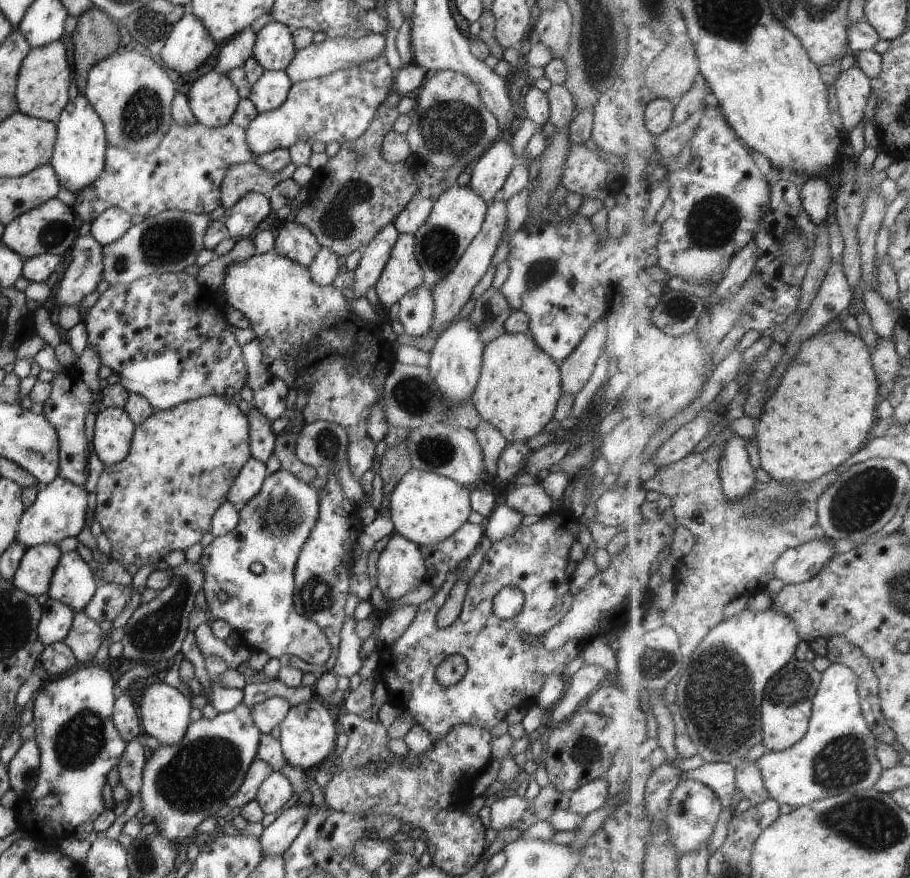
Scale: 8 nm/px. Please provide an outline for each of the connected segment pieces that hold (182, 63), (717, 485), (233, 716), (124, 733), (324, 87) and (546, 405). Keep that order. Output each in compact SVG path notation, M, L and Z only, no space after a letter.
M187 9L171 26L165 45L159 52L163 64L175 73L195 71L213 52L216 43L207 33L203 22Z
M717 446L707 450L692 453L674 464L655 468L636 478L632 487L651 502L662 503L675 522L688 529L694 537L691 551L684 556L685 564L677 566L677 577L672 603L669 608L661 611L664 625L671 626L679 634L685 662L689 663L691 656L699 652L701 646L711 630L715 630L721 622L727 622L723 610L735 596L745 595L747 592L757 592L757 588L765 588L769 576L775 576L775 562L779 561L788 549L793 549L815 540L827 538L826 531L820 526L818 503L831 486L838 480L837 472L825 474L815 482L783 483L771 477L768 482L756 480L755 485L745 495L729 499L722 486L718 473L720 453Z
M242 702L227 713L217 713L212 720L201 718L196 722L190 722L183 738L176 744L159 745L153 751L150 758L146 759L142 772L142 784L140 789L142 810L153 817L156 825L156 833L163 836L177 852L177 847L184 839L193 837L190 845L197 846L199 850L205 844L211 844L214 834L200 834L196 827L207 818L221 813L223 802L234 794L243 782L243 778L249 764L256 758L259 730L253 725L250 713L252 707L247 707Z
M125 693L117 695L109 721L115 726L119 737L125 743L142 733L135 701Z
M384 55L377 56L375 60L361 62L357 66L351 66L349 70L337 70L320 78L307 81L295 82L286 95L286 100L277 109L267 113L258 113L255 118L249 122L245 129L245 144L253 158L259 158L276 150L278 147L289 149L293 144L300 141L313 143L319 141L324 145L336 142L341 145L358 138L363 130L367 129L377 106L387 98L391 91L395 71L390 70Z
M503 332L485 344L477 385L469 400L480 420L489 422L506 443L527 442L552 420L556 402L562 394L558 366L535 345L529 332Z

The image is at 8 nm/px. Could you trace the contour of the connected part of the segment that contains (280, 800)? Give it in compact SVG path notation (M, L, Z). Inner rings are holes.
M274 771L259 784L255 800L264 815L267 815L280 810L290 799L292 792L289 780L278 771Z

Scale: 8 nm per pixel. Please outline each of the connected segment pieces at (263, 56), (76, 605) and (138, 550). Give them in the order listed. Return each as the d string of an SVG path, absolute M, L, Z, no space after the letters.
M269 22L255 34L252 56L264 70L284 71L296 49L292 30L281 22Z
M72 550L59 556L46 594L69 606L74 613L80 613L95 594L97 585L89 566Z
M215 394L201 396L194 400L181 402L178 406L169 409L154 411L146 420L134 426L134 432L127 456L123 461L112 466L104 466L101 470L99 480L95 486L97 504L93 510L93 518L97 520L111 547L108 556L121 564L133 564L135 568L145 564L155 563L163 560L170 551L184 552L191 545L200 542L203 534L210 531L210 521L215 513L226 502L227 492L235 480L235 476L241 470L241 466L251 457L248 440L249 422L246 416L239 410L237 401L231 397L216 396Z

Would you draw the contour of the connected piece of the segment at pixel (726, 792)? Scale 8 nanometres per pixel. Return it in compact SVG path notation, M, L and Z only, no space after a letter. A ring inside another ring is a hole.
M706 762L697 769L685 772L683 776L693 781L698 781L715 790L725 809L731 808L733 794L738 789L736 782L736 768L730 763Z

